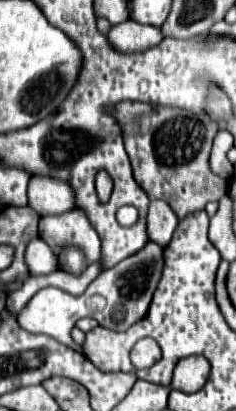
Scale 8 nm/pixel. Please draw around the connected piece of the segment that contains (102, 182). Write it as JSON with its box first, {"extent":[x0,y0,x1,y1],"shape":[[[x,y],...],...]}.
{"extent":[96,172,112,202],"shape":[[[100,172],[96,176],[96,190],[98,190],[98,200],[100,202],[108,202],[108,196],[112,192],[112,184],[108,182],[108,174],[106,172]]]}

